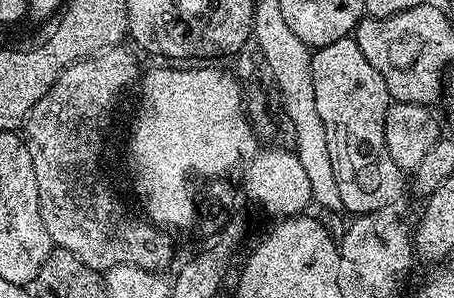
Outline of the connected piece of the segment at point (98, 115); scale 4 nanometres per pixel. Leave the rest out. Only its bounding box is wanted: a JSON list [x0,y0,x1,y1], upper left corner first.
[25,45,175,272]

